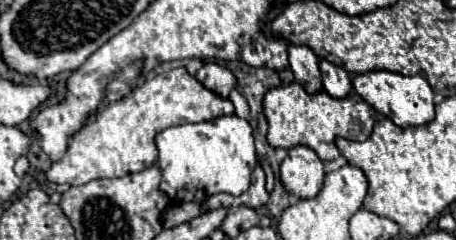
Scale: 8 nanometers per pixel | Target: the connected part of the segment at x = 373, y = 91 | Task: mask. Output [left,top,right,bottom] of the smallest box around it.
[353,71,435,127]

